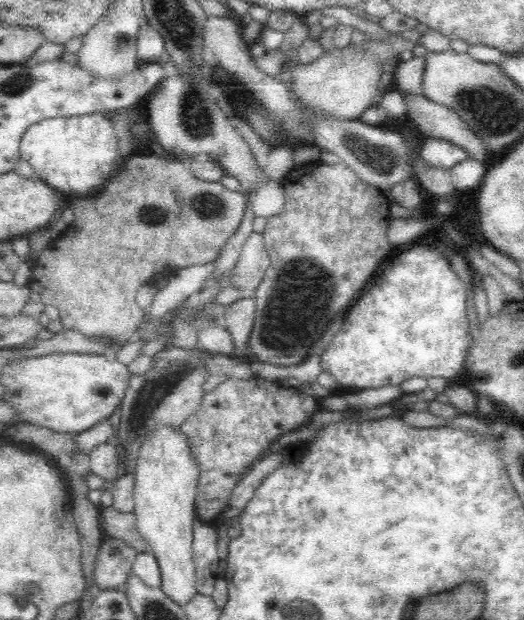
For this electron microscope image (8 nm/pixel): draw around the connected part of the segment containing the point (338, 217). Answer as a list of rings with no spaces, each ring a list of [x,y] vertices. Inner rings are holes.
[[[320,159],[299,164],[289,169],[287,175],[282,179],[283,191],[285,191],[284,208],[277,215],[267,218],[265,231],[262,233],[264,246],[271,257],[270,266],[261,284],[257,286],[254,292],[255,318],[251,331],[251,340],[249,340],[249,349],[253,353],[253,358],[269,364],[287,366],[303,362],[308,356],[308,351],[313,344],[322,338],[329,322],[337,312],[349,308],[361,296],[362,288],[367,286],[371,276],[375,275],[377,268],[383,264],[385,256],[394,248],[389,239],[387,239],[387,229],[389,229],[389,220],[391,220],[389,202],[385,199],[382,190],[363,182],[345,163],[340,161],[336,164],[328,164]]]

